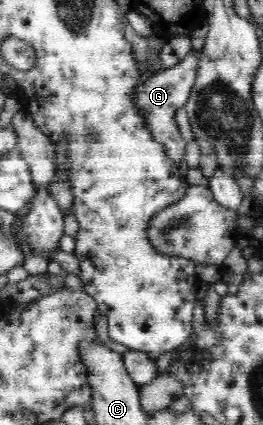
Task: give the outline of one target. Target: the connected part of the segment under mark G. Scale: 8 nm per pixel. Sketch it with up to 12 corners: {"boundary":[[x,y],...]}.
{"boundary":[[200,51],[146,74],[136,105],[169,159],[186,141],[174,114],[196,81]]}

